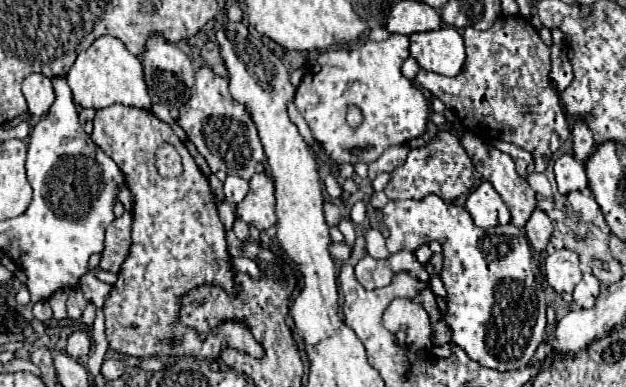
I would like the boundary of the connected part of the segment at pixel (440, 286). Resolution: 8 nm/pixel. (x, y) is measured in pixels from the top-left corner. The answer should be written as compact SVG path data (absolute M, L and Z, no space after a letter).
M428 262L425 266L426 271L429 274L429 284L430 288L432 289L433 293L436 296L440 296L443 298L443 300L446 302L446 289L444 287L444 284L438 274L435 273L434 268L430 262Z

